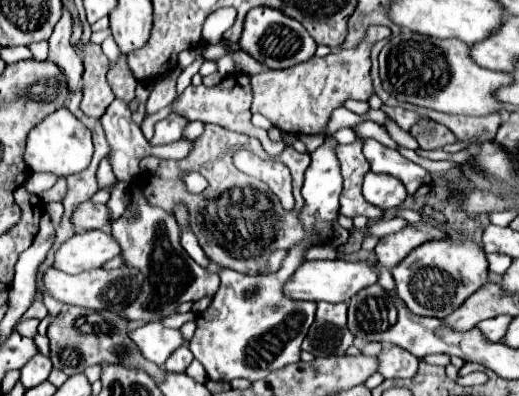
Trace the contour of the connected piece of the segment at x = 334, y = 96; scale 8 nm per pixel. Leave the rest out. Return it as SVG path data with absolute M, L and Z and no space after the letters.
M369 27L365 39L361 41L359 47L355 49L341 49L341 51L333 51L327 57L313 57L307 63L299 63L295 67L283 69L283 71L271 71L265 69L263 73L257 73L251 77L251 87L253 87L253 113L263 113L271 119L271 123L287 133L293 135L301 135L301 133L309 133L309 135L325 135L325 127L329 123L331 111L337 107L343 107L345 101L349 99L359 99L359 101L369 101L369 97L373 95L373 81L371 81L371 47L383 39L389 37L391 31L389 27Z

